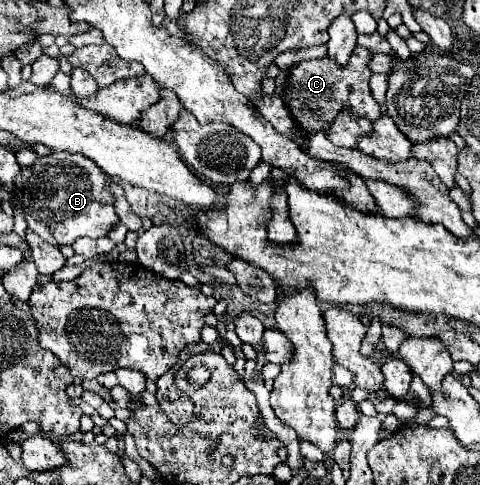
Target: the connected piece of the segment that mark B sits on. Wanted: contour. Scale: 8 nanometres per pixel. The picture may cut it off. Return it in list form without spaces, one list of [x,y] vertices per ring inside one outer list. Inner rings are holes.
[[[51,151],[33,163],[33,177],[23,193],[21,201],[29,215],[45,223],[59,245],[73,245],[79,237],[107,237],[119,223],[113,207],[113,197],[105,183],[111,181],[91,159],[81,153]]]

